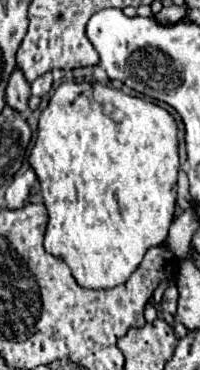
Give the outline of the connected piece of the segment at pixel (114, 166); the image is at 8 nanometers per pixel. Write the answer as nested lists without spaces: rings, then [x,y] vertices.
[[[65,82],[55,90],[55,94],[49,100],[49,106],[41,112],[39,134],[37,134],[37,142],[35,142],[33,150],[31,150],[29,162],[31,162],[31,168],[35,170],[35,174],[39,178],[43,200],[45,200],[45,206],[49,210],[49,224],[47,224],[47,234],[45,234],[45,250],[49,254],[53,254],[55,258],[61,258],[71,268],[73,278],[77,280],[79,286],[99,290],[99,288],[113,288],[113,286],[123,284],[135,272],[135,268],[141,264],[145,252],[149,248],[159,246],[159,244],[163,244],[167,240],[169,226],[171,226],[171,222],[175,218],[175,200],[177,200],[177,186],[175,186],[177,184],[177,172],[179,172],[177,146],[179,146],[177,122],[159,104],[153,104],[153,102],[143,100],[143,98],[127,96],[121,90],[103,86],[99,82],[93,82],[93,84],[89,84],[89,82],[81,82],[81,84]]]

